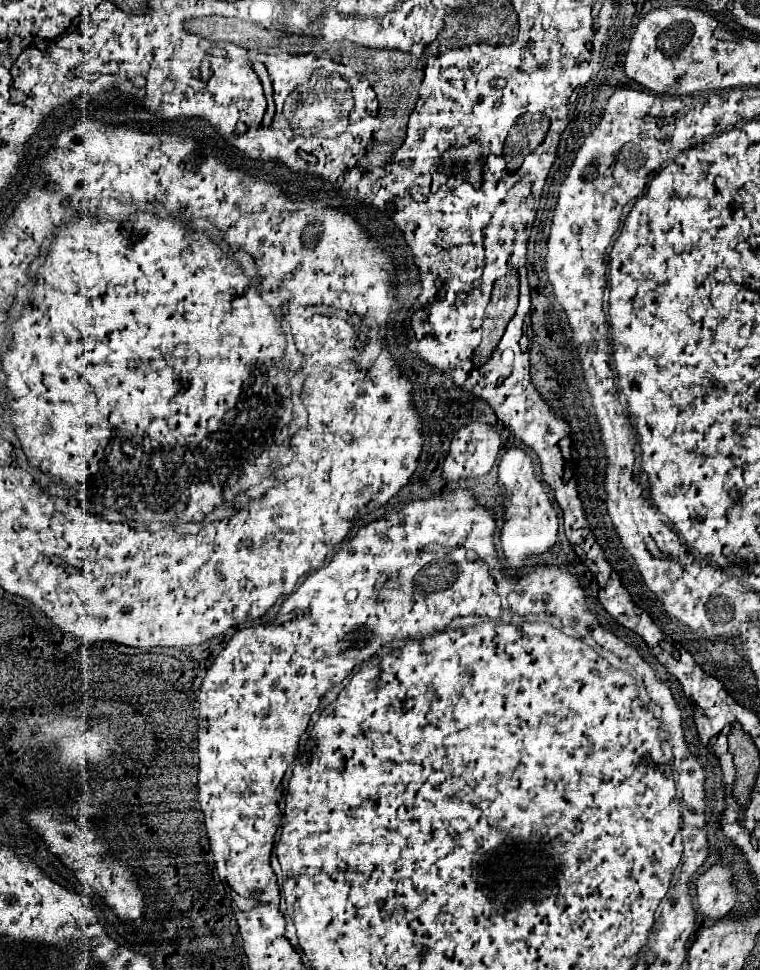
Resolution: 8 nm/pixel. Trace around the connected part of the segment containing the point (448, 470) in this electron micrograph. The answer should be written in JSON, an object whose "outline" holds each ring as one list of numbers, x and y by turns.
{"outline":[[469,422,459,428,443,464,443,480,459,482,483,478,495,464,501,446,499,432,483,422]]}

